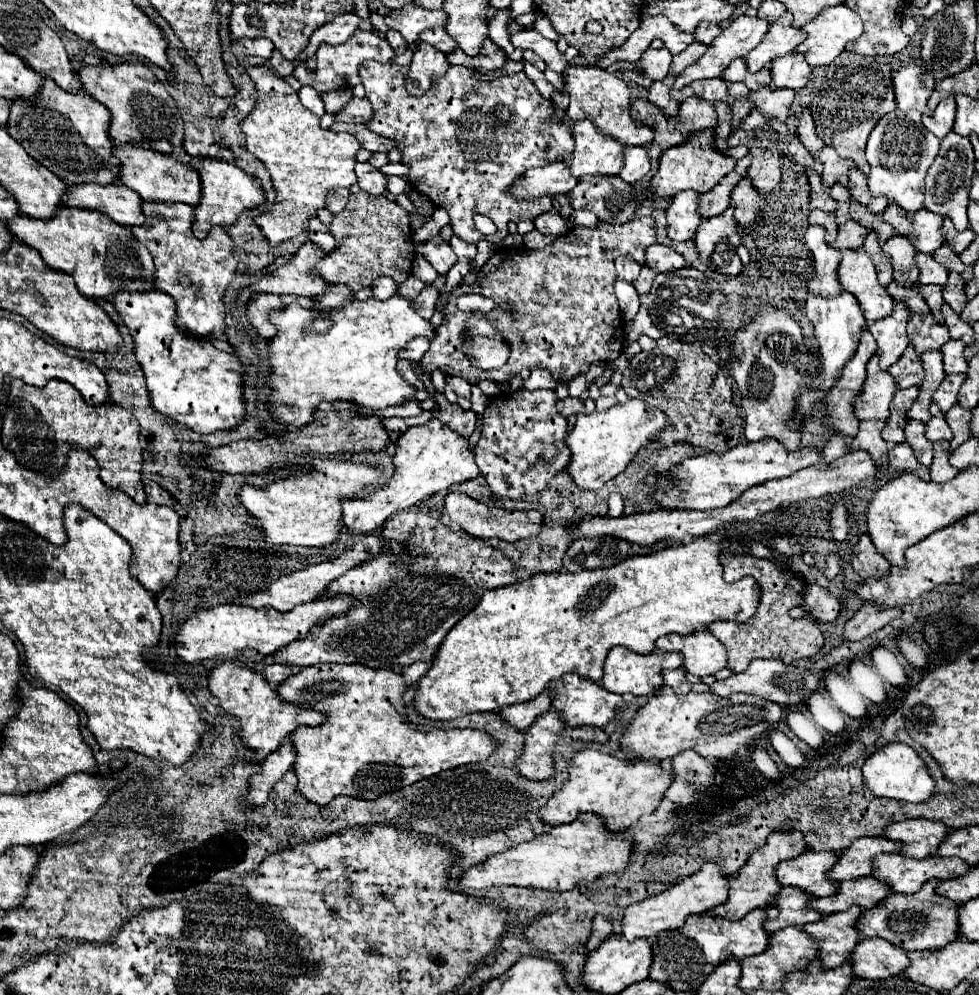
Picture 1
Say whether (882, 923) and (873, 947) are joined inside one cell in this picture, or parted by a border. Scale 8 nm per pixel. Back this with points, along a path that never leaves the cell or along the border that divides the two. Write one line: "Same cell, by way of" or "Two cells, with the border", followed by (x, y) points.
Two cells, with the border (861, 937), (880, 937), (891, 943), (891, 945), (904, 949), (906, 952)

